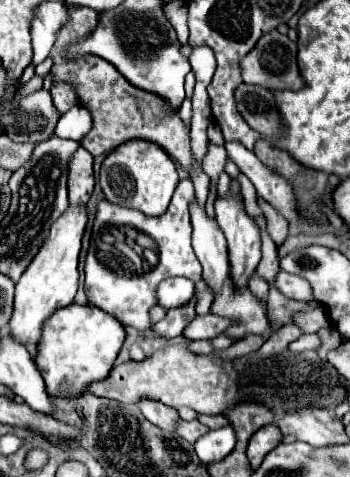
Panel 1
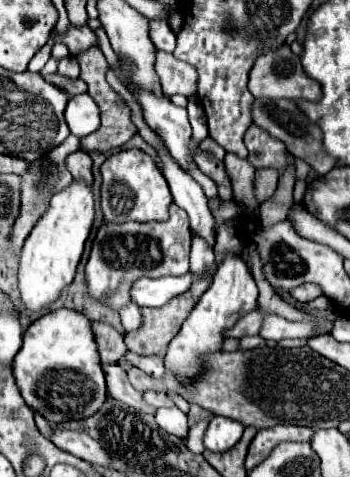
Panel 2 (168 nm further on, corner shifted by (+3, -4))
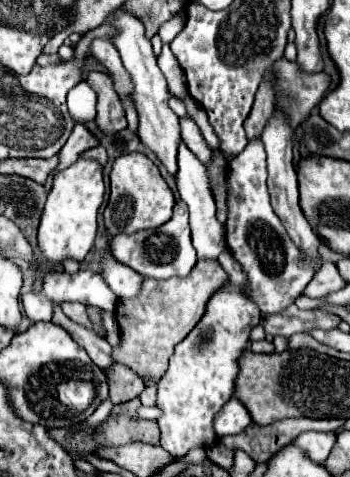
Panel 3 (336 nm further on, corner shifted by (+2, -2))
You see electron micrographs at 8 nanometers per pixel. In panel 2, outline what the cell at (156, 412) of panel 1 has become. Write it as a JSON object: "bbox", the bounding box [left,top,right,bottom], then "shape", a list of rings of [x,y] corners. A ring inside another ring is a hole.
{"bbox":[102,363,156,413],"shape":[[[102,363],[102,369],[104,369],[104,375],[106,375],[106,383],[108,383],[108,393],[110,397],[134,407],[136,411],[144,411],[144,413],[156,413],[154,407],[146,405],[144,399],[142,399],[142,393],[136,391],[130,381],[128,381],[128,375],[126,371],[118,365],[118,363]]]}

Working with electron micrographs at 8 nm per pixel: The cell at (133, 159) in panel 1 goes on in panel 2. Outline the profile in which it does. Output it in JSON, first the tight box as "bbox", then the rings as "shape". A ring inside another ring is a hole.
{"bbox":[102,149,172,223],"shape":[[[128,149],[110,155],[102,165],[102,213],[104,219],[110,223],[150,223],[150,221],[166,221],[168,209],[172,205],[172,195],[168,183],[164,181],[162,171],[158,169],[156,161],[140,151]]]}

